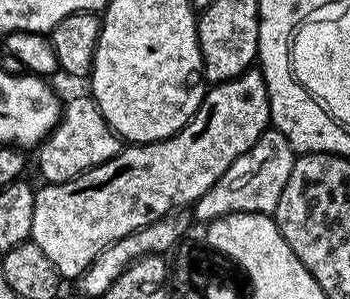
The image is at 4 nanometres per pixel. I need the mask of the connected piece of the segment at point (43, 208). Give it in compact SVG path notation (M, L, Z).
M251 68L238 78L211 85L202 95L200 108L188 120L179 134L159 142L127 145L112 160L91 170L85 170L67 182L48 182L39 185L34 191L36 208L32 211L32 232L30 237L52 260L63 279L76 280L100 256L108 244L136 232L142 226L151 226L156 220L173 215L175 212L193 207L209 192L212 184L228 172L232 160L236 160L271 125L270 97L261 69Z

